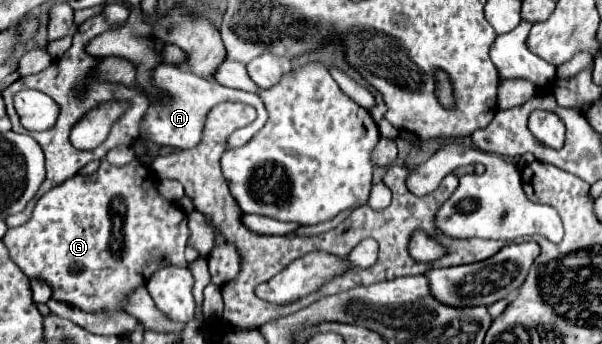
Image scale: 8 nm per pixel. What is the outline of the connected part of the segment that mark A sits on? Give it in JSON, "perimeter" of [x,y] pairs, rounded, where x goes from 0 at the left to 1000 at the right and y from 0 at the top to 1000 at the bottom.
{"perimeter":[[[267,183],[254,206],[254,241],[277,270],[277,294],[264,299],[264,305],[251,299],[244,334],[241,334],[238,358],[234,358],[234,392],[238,392],[241,410],[254,410],[261,422],[284,422],[284,427],[294,427],[294,433],[317,433],[317,427],[324,427],[334,410],[334,381],[337,381],[344,328],[357,305],[364,305],[370,294],[400,294],[400,299],[414,299],[414,305],[420,305],[427,317],[424,358],[394,375],[380,395],[377,407],[380,433],[407,422],[444,352],[444,317],[440,317],[440,305],[437,305],[430,276],[410,270],[410,265],[397,265],[397,259],[380,259],[380,253],[364,247],[357,235],[344,235],[344,230],[311,206],[311,201],[297,201],[291,189]]]}

